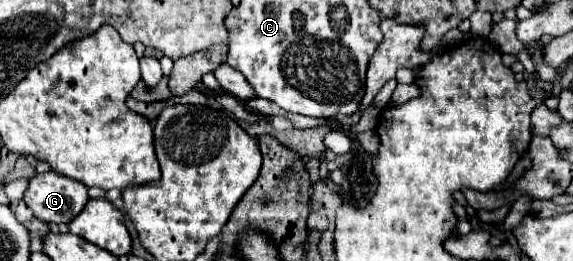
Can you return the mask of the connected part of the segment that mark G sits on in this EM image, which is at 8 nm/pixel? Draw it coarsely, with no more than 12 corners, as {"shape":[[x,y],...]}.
{"shape":[[57,172],[29,180],[23,200],[39,220],[67,224],[85,184]]}

